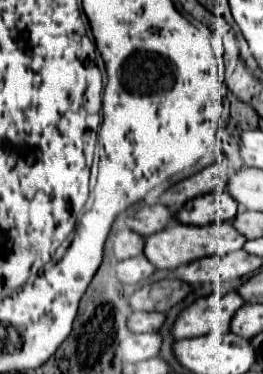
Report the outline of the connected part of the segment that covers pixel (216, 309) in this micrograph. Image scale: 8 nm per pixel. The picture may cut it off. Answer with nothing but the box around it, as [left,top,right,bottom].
[172,291,246,339]

